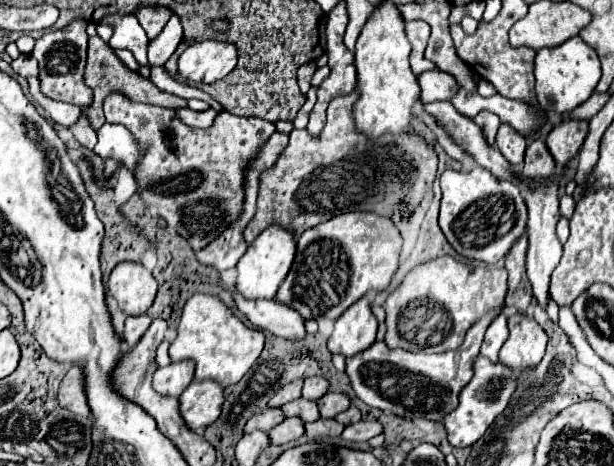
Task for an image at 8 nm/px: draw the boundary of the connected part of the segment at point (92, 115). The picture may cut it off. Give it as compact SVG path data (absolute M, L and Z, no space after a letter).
M92 36L90 38L90 46L88 46L88 62L86 62L86 72L84 72L84 78L86 78L86 84L90 84L90 88L94 90L94 102L92 102L92 108L88 110L88 118L92 122L92 126L98 130L98 126L102 126L106 121L103 104L106 94L112 94L112 92L118 92L122 96L126 96L128 100L132 102L144 102L144 104L158 104L158 106L164 106L164 108L184 108L186 106L186 100L184 98L178 98L174 94L166 94L162 90L158 90L148 78L142 78L140 72L132 72L114 52L114 48L104 42L100 36Z

